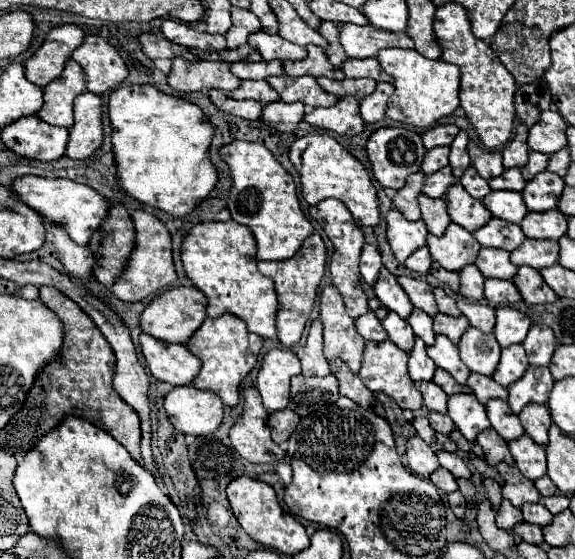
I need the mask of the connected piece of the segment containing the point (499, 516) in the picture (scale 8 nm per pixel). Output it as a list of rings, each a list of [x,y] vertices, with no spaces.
[[[502,500],[498,512],[496,512],[496,526],[502,530],[512,530],[518,522],[522,522],[522,512],[514,508],[508,500]]]

